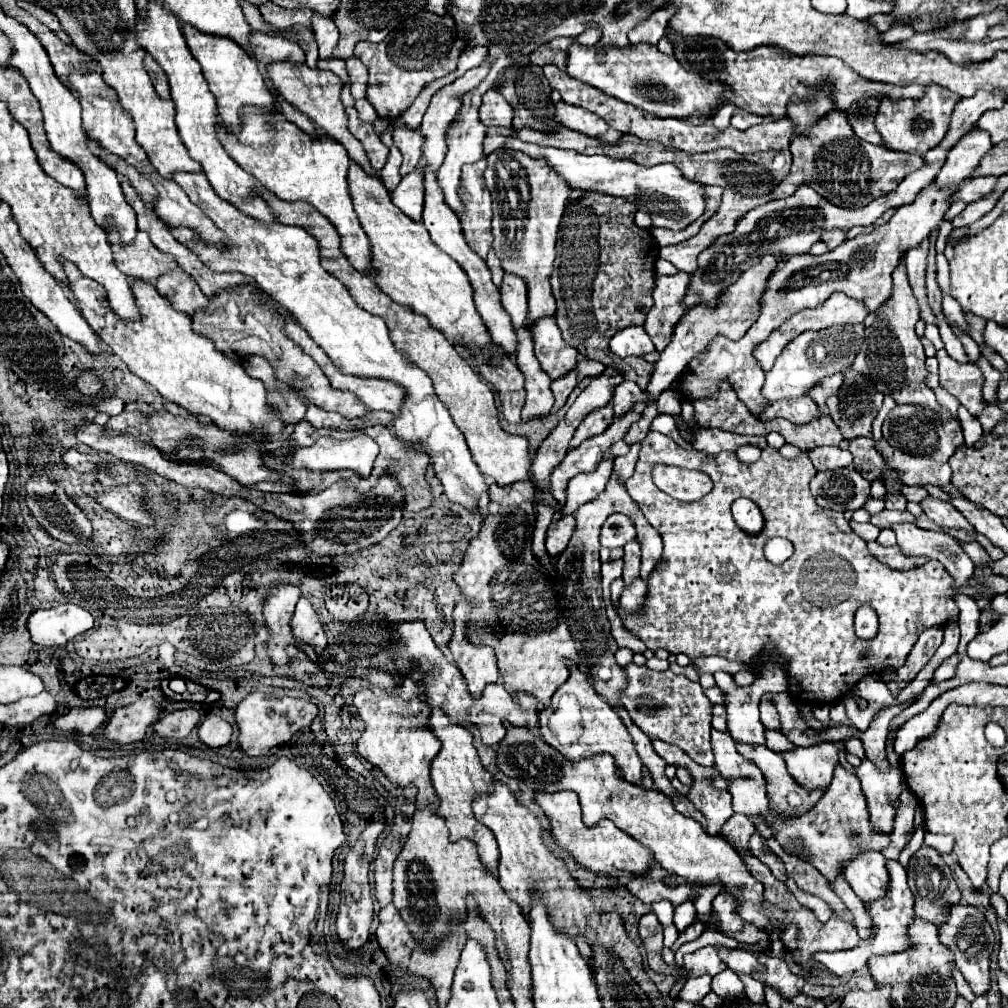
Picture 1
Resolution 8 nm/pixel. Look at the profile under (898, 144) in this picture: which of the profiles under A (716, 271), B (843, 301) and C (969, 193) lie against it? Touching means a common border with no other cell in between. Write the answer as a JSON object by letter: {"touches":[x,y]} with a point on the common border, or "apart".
{"A":{"touches":[947,131]},"B":"apart","C":"apart"}

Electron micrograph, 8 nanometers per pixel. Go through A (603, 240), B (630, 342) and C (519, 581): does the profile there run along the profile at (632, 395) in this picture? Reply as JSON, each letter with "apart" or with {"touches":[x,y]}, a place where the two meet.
{"A":{"touches":[636,383]},"B":"apart","C":{"touches":[613,388]}}

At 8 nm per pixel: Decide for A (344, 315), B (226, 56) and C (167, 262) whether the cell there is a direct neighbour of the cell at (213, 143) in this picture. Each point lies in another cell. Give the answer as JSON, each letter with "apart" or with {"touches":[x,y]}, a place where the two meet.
{"A":{"touches":[231,203]},"B":{"touches":[202,72]},"C":"apart"}

